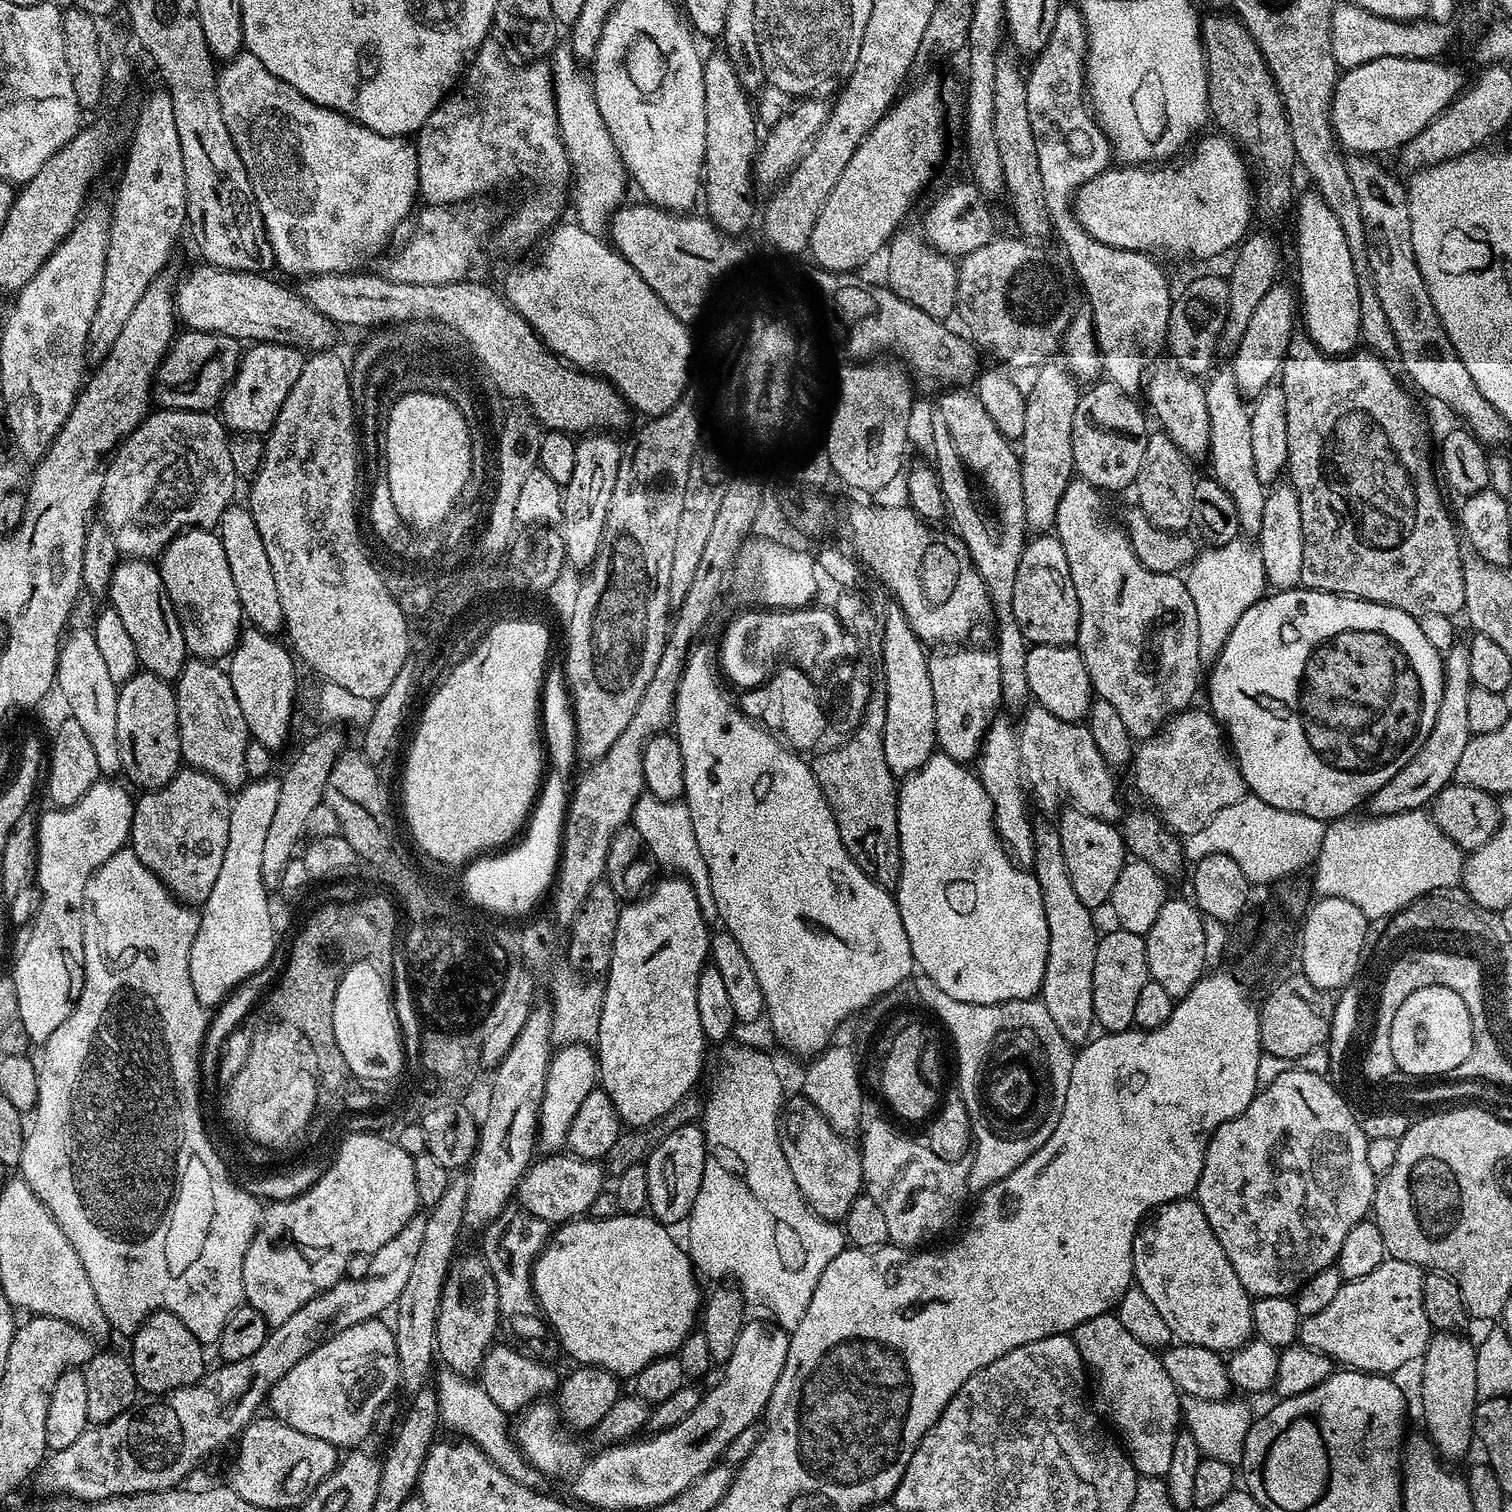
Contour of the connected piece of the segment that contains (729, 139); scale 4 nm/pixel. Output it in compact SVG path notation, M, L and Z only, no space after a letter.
M717 50L703 57L702 90L706 98L706 154L702 177L702 204L708 207L707 219L730 236L739 237L752 224L752 184L754 185L754 165L758 151L758 117L754 111L750 94L738 82L738 70L723 50Z

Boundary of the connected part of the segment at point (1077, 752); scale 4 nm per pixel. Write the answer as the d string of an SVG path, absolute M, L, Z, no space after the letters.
M1032 706L1023 713L1024 717L1021 718L1017 724L1011 724L1008 720L1003 718L997 718L992 721L990 727L988 727L988 733L984 736L984 744L980 748L980 755L978 757L978 775L982 786L986 790L986 794L990 794L990 802L993 808L996 810L996 833L1000 836L1001 842L1004 847L1008 849L1009 856L1021 866L1031 865L1032 859L1036 854L1036 842L1035 842L1035 831L1034 831L1034 820L1028 817L1028 788L1036 788L1040 783L1045 780L1048 783L1048 792L1052 796L1068 796L1069 805L1074 806L1075 811L1085 812L1091 816L1099 816L1101 820L1109 822L1116 822L1121 819L1122 811L1120 812L1120 800L1116 797L1116 780L1114 777L1113 769L1108 767L1107 762L1102 758L1102 754L1098 752L1098 746L1094 746L1094 737L1091 736L1090 730L1088 729L1087 723L1084 722L1066 722L1062 718L1054 718L1054 714L1050 714L1050 710L1039 706Z

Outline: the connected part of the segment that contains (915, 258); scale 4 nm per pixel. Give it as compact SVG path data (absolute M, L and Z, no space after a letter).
M908 226L901 227L888 241L887 256L887 287L897 292L903 300L937 318L948 318L948 315L956 312L960 269L953 257L944 256L938 249L933 248L919 231L911 232Z

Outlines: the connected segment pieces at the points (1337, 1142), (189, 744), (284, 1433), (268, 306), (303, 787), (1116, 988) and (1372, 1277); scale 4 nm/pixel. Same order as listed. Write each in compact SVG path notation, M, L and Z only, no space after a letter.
M1294 1066L1286 1074L1281 1074L1270 1086L1260 1088L1256 1096L1238 1114L1238 1118L1230 1118L1230 1122L1222 1122L1218 1130L1208 1139L1202 1174L1198 1178L1198 1186L1194 1198L1202 1206L1202 1214L1206 1214L1206 1222L1210 1222L1210 1230L1214 1230L1214 1238L1222 1242L1222 1250L1226 1250L1226 1258L1230 1258L1230 1266L1234 1266L1234 1274L1238 1274L1238 1282L1248 1291L1249 1296L1259 1298L1262 1296L1291 1297L1299 1292L1300 1287L1314 1274L1333 1267L1342 1250L1342 1242L1346 1234L1358 1222L1362 1222L1371 1213L1374 1194L1378 1183L1378 1173L1370 1170L1370 1162L1366 1158L1366 1146L1369 1139L1364 1133L1363 1123L1356 1120L1356 1113L1352 1104L1345 1099L1327 1075L1319 1076L1316 1072L1303 1072L1300 1066Z
M189 659L174 681L180 755L190 768L210 774L229 790L239 790L249 783L246 774L246 746L250 742L242 706L234 698L227 671L210 660Z
M271 1414L264 1415L252 1419L240 1433L235 1445L236 1457L228 1468L227 1487L246 1498L246 1502L254 1502L254 1506L266 1506L269 1510L299 1509L319 1484L335 1471L338 1449L322 1438L310 1438L310 1434L294 1430L294 1426L286 1426L286 1422Z
M203 266L204 268L196 268L188 277L185 278L181 284L177 283L174 288L174 299L176 302L176 314L179 323L183 325L185 329L194 332L217 332L218 334L226 334L232 336L235 340L241 342L263 342L265 344L291 344L293 346L305 346L309 344L309 349L312 350L324 350L329 347L328 344L332 340L332 330L334 330L334 324L332 321L326 319L322 314L318 314L318 310L314 310L314 306L310 306L303 298L301 298L299 291L287 288L284 284L279 284L276 280L267 280L267 275L259 272L232 272L229 268L213 268L211 266Z
M328 726L317 736L312 736L300 748L300 753L292 760L284 776L279 779L278 806L274 809L274 818L270 821L270 830L266 833L266 843L262 849L262 874L264 886L269 890L279 889L283 871L301 847L300 838L312 823L314 809L324 803L326 778L334 770L334 762L345 751L344 736L339 727Z
M1117 927L1096 941L1094 954L1094 1014L1096 1024L1104 1032L1126 1032L1134 1025L1134 1009L1138 993L1150 978L1146 962L1144 937L1130 934L1125 928Z
M1386 1258L1370 1274L1361 1280L1349 1280L1341 1283L1337 1296L1330 1301L1326 1310L1318 1314L1303 1317L1300 1322L1299 1343L1312 1352L1323 1352L1337 1365L1348 1370L1359 1370L1373 1374L1396 1374L1399 1368L1421 1359L1434 1335L1434 1329L1426 1318L1426 1309L1422 1306L1422 1282L1425 1269L1417 1264Z

